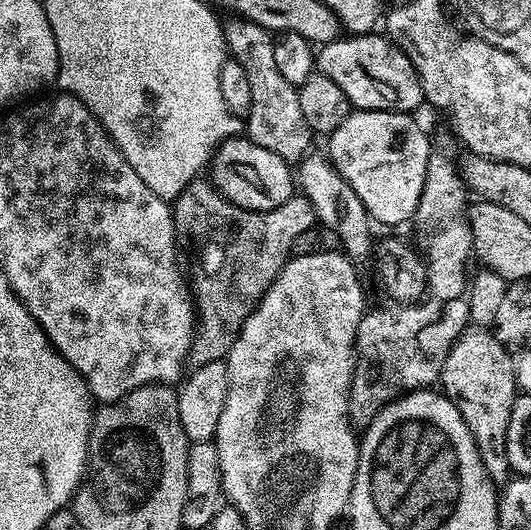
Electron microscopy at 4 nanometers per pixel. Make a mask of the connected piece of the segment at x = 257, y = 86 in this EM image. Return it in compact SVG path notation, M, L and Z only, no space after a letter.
M233 16L233 19L224 21L222 25L226 51L237 60L241 60L241 66L247 78L249 90L249 112L245 115L245 134L256 145L263 146L267 151L275 152L282 156L287 162L295 162L304 155L306 151L308 129L305 127L305 120L299 108L297 92L294 87L286 83L275 64L278 60L277 50L273 42L270 42L265 29L255 23L251 23L240 16Z

